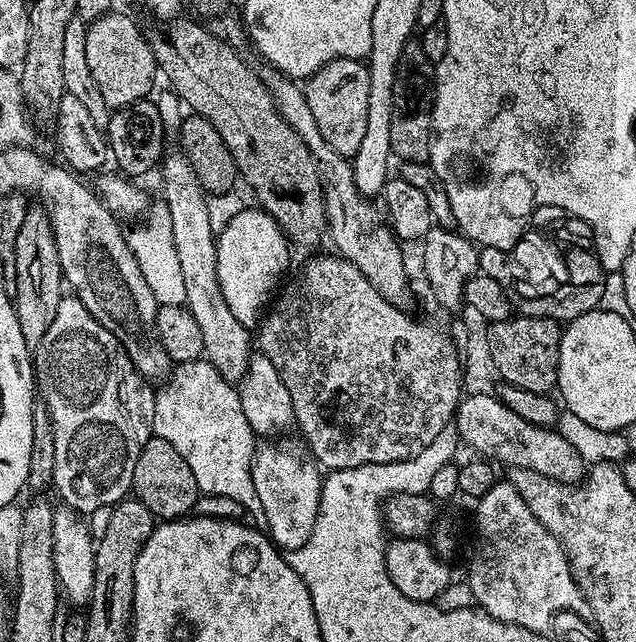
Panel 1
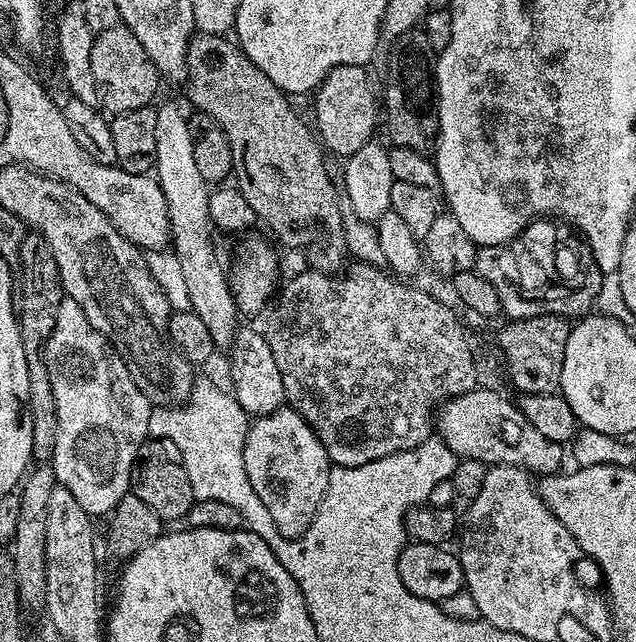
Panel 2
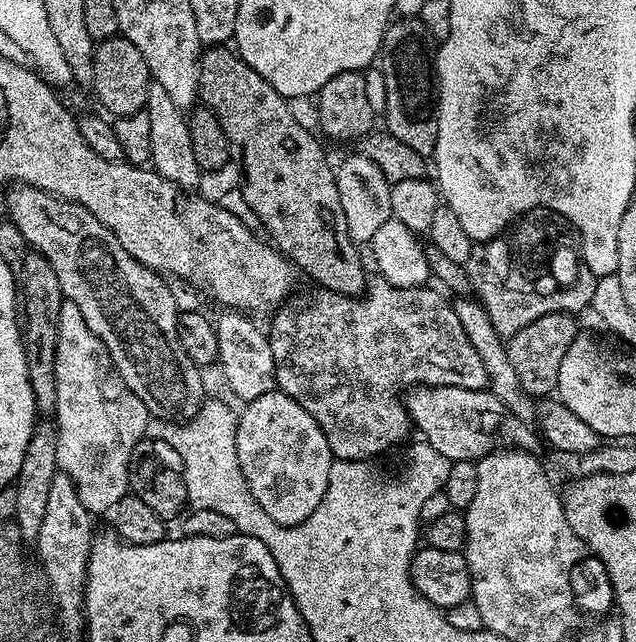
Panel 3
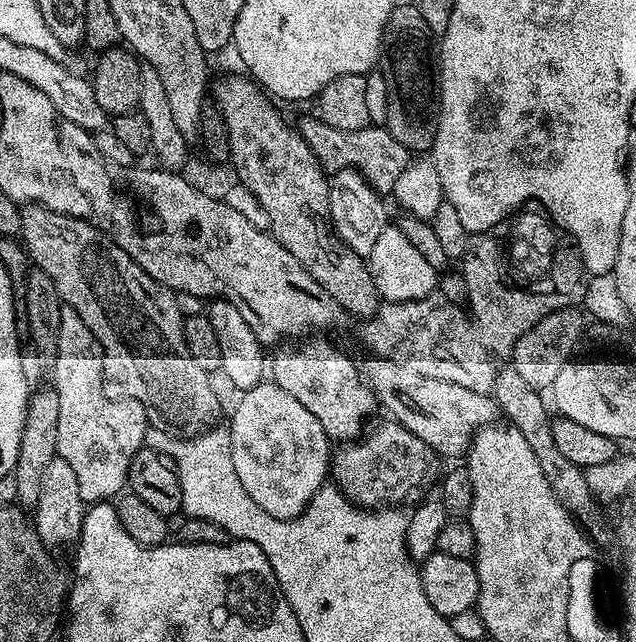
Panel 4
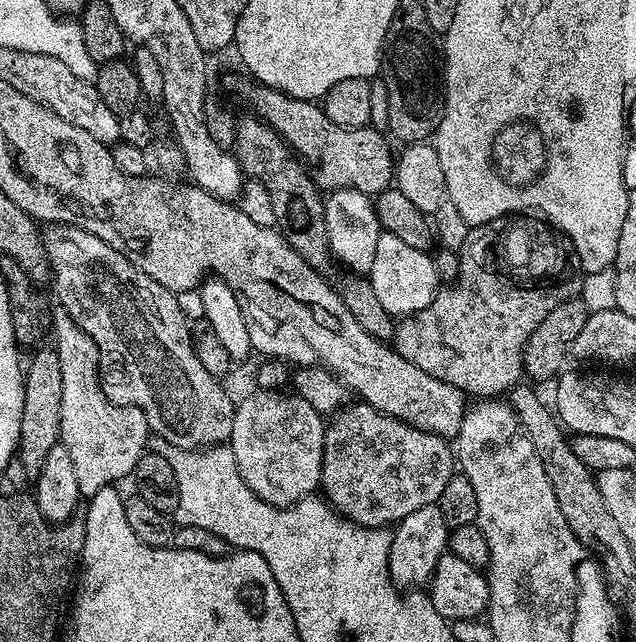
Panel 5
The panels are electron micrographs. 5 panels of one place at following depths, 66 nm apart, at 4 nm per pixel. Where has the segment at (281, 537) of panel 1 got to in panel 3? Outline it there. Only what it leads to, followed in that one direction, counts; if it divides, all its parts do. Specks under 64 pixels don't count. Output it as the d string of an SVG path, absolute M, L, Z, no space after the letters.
M273 390L262 394L258 398L247 401L243 405L244 413L239 413L236 421L236 443L234 445L238 454L238 466L248 483L250 494L282 526L294 526L306 522L314 510L318 510L318 502L326 494L326 486L330 478L330 466L333 462L333 454L326 442L326 434L322 434L322 426L294 402L286 393Z

